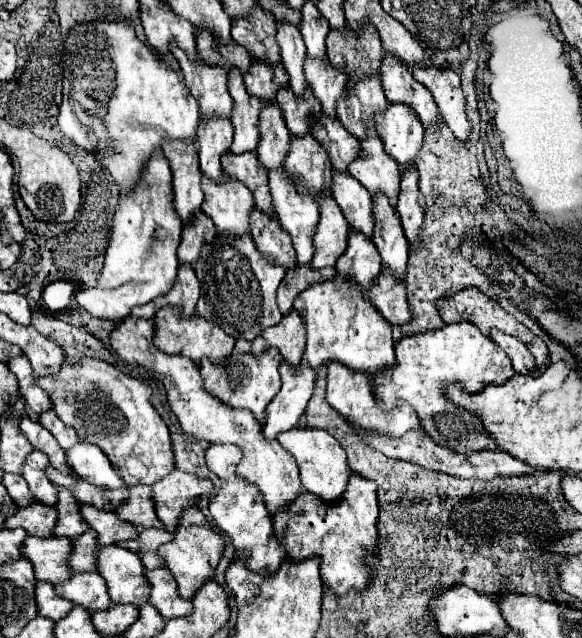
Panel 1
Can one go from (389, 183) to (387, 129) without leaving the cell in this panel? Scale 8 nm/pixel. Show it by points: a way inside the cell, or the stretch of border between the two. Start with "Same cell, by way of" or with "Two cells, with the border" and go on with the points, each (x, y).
Two cells, with the border (372, 124), (376, 133), (381, 137), (381, 140), (383, 140), (384, 149), (387, 151), (387, 154), (390, 154), (398, 162), (400, 171)

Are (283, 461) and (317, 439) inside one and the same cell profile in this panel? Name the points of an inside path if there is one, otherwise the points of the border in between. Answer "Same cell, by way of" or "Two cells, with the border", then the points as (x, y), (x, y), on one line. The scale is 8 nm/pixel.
Two cells, with the border (277, 439), (279, 441), (279, 444), (281, 444), (281, 446), (283, 446), (283, 448), (285, 448), (287, 452), (290, 452), (295, 457), (303, 489)

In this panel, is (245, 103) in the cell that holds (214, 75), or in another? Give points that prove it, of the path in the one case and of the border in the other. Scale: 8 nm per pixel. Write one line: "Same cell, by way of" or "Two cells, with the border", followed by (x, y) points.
Two cells, with the border (228, 71), (227, 88), (229, 89), (229, 94), (231, 95), (231, 98), (233, 98), (233, 109), (230, 117)

